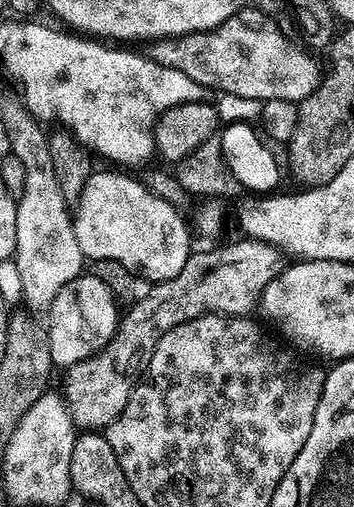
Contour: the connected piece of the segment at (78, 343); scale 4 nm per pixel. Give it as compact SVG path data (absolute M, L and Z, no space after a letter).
M89 271L82 272L81 276L71 279L71 283L67 283L67 287L63 287L63 291L59 291L59 295L55 295L53 302L47 307L48 313L49 325L47 324L47 332L50 355L54 366L57 367L60 367L60 365L68 367L95 355L113 338L119 320L119 306L113 300L111 291L107 291L106 285L99 279L95 279L92 272Z

